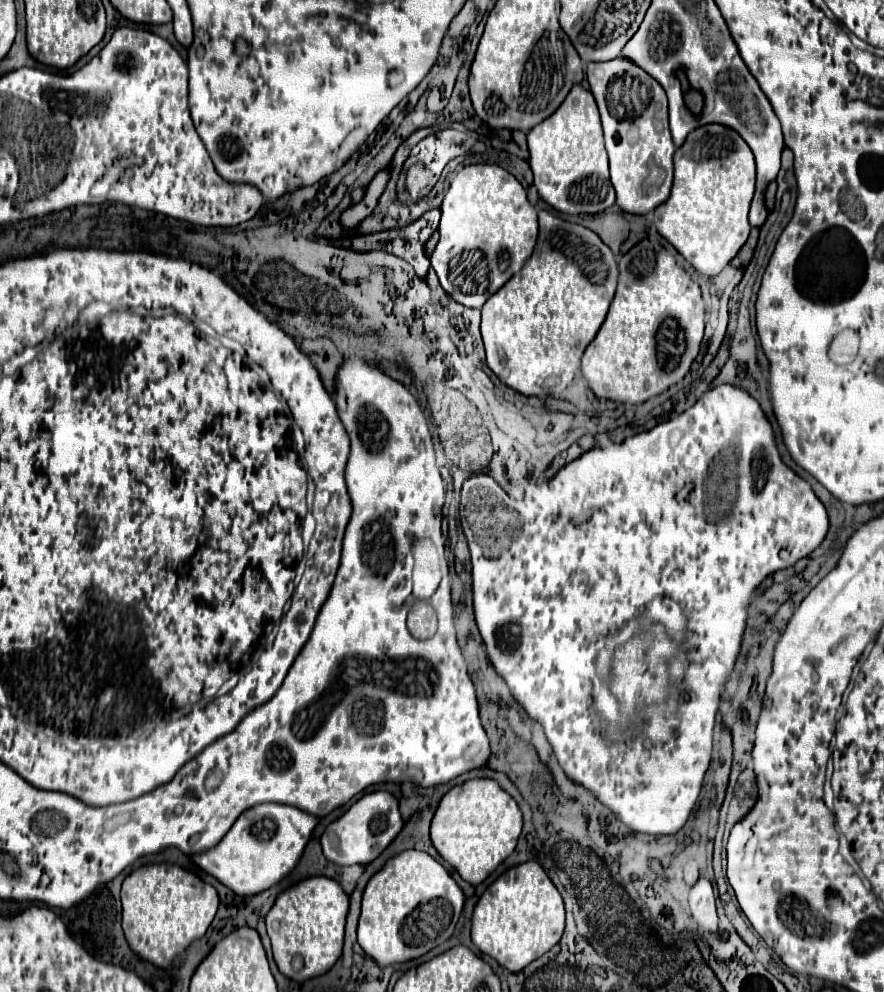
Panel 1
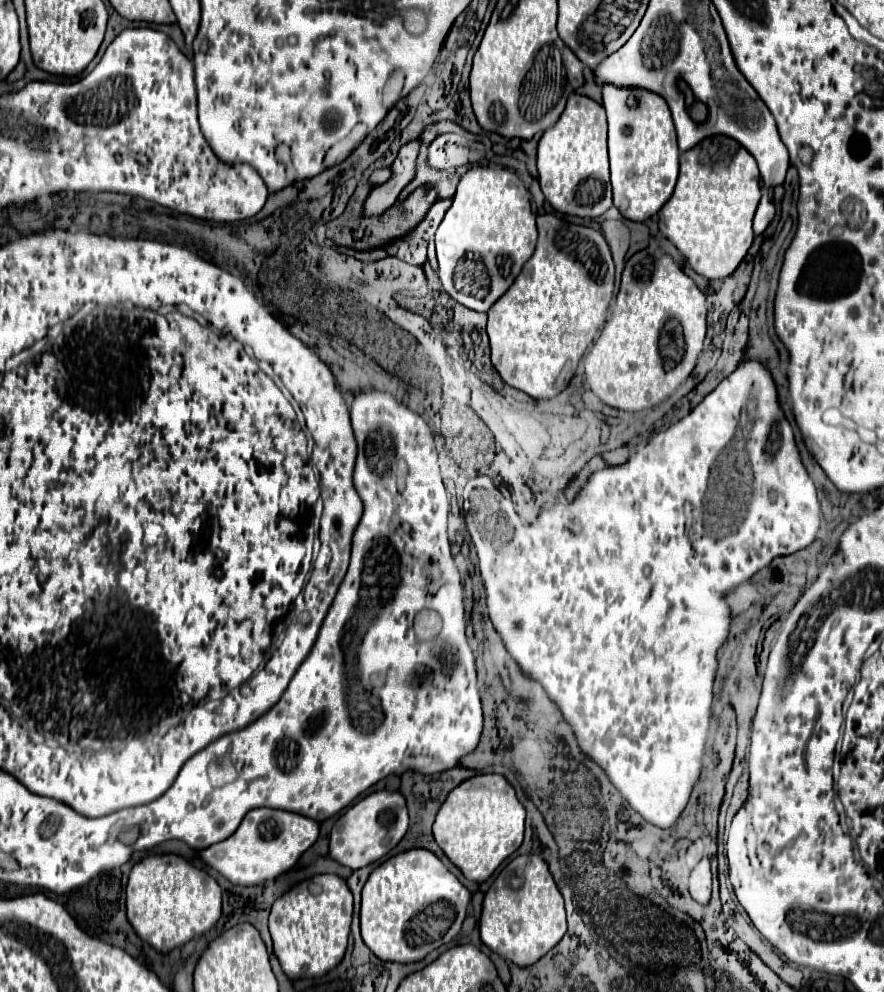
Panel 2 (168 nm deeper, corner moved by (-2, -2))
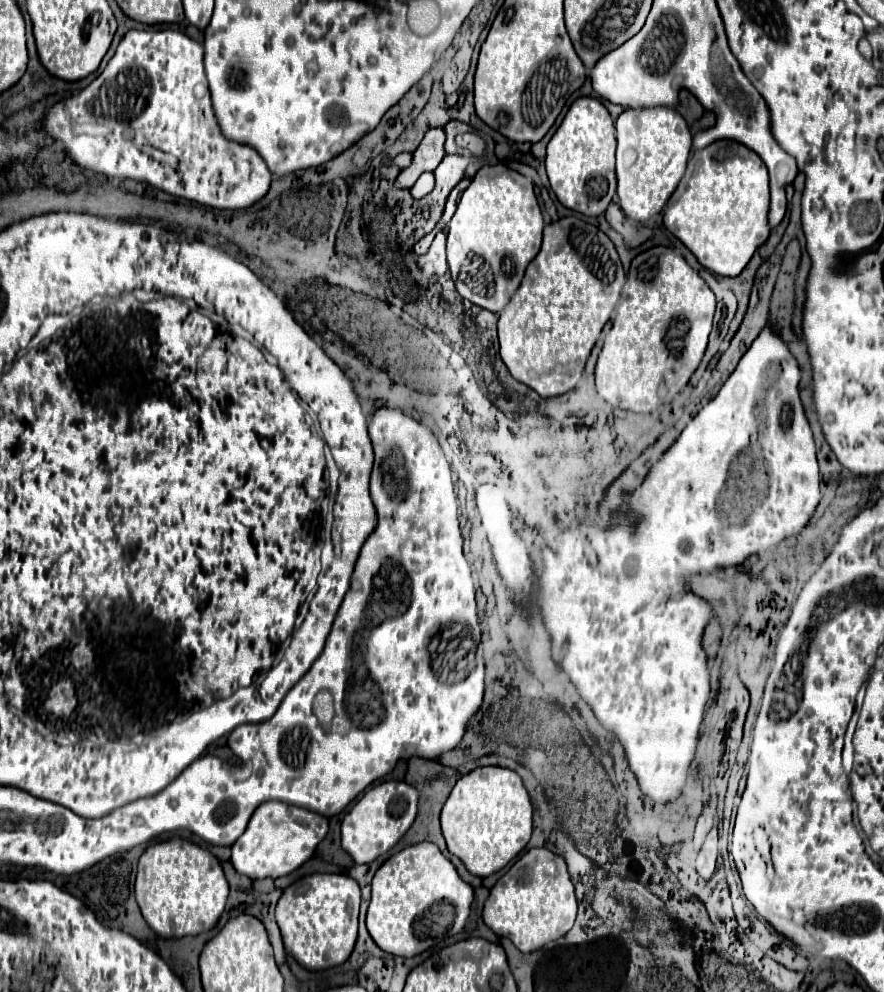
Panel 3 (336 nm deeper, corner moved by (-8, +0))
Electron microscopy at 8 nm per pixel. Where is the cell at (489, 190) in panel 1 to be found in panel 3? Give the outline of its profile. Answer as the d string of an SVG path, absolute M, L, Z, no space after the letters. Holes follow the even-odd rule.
M485 165L477 171L477 175L473 177L471 185L463 191L461 201L457 205L457 211L453 215L453 219L449 221L449 235L447 235L447 263L449 263L449 271L451 277L455 281L457 293L487 309L493 313L499 313L507 301L511 299L511 295L517 291L525 267L529 265L529 261L539 253L541 247L541 231L543 231L543 215L533 191L533 181L529 181L527 177L523 177L521 173L509 169L507 165ZM463 259L467 261L467 267L463 267Z

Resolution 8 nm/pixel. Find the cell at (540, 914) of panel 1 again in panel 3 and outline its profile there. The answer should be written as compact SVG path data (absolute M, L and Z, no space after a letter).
M529 849L495 883L483 907L485 925L497 935L507 937L521 953L531 953L563 937L575 923L577 899L563 857L549 849Z

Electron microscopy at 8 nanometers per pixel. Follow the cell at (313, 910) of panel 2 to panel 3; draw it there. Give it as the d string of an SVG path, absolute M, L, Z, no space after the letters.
M313 873L289 885L275 909L287 955L309 971L321 971L345 963L357 939L359 901L359 885L349 875Z

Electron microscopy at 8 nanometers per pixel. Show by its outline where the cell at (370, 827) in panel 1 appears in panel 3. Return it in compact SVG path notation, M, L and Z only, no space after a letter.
M385 781L385 783L379 783L379 785L371 787L355 803L355 807L343 817L343 821L341 821L341 847L353 857L353 861L357 865L375 861L379 855L385 855L407 833L407 829L413 825L415 815L417 815L415 813L415 803L417 803L417 791L403 781Z

